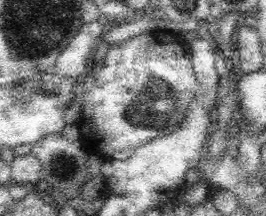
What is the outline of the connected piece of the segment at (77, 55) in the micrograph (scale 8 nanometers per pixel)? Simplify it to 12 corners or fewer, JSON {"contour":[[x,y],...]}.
{"contour":[[84,23],[58,55],[53,74],[80,80],[106,28]]}

